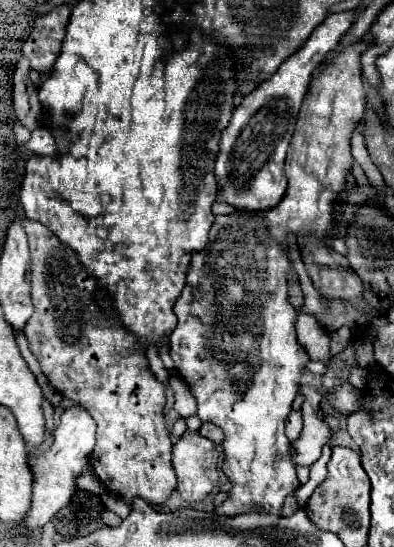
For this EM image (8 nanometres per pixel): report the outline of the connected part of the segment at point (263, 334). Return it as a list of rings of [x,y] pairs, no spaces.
[[[371,36],[361,38],[355,46],[339,50],[337,56],[323,64],[321,72],[311,78],[287,152],[285,174],[289,178],[289,188],[285,198],[273,210],[215,216],[209,242],[203,252],[193,254],[187,284],[175,302],[175,316],[179,322],[171,334],[169,354],[183,382],[197,400],[197,416],[203,422],[213,422],[225,432],[223,472],[233,482],[233,488],[227,502],[217,508],[217,514],[221,516],[245,514],[251,512],[253,506],[281,516],[285,496],[299,486],[295,464],[289,454],[289,440],[285,436],[285,420],[287,412],[291,412],[291,402],[297,396],[303,364],[309,362],[309,358],[295,336],[297,310],[287,302],[285,276],[293,264],[289,262],[289,250],[283,250],[279,240],[287,238],[289,230],[293,234],[311,232],[315,238],[323,238],[333,228],[333,200],[345,190],[345,176],[351,170],[349,140],[365,112],[361,54],[367,50],[367,44],[371,44]]]

